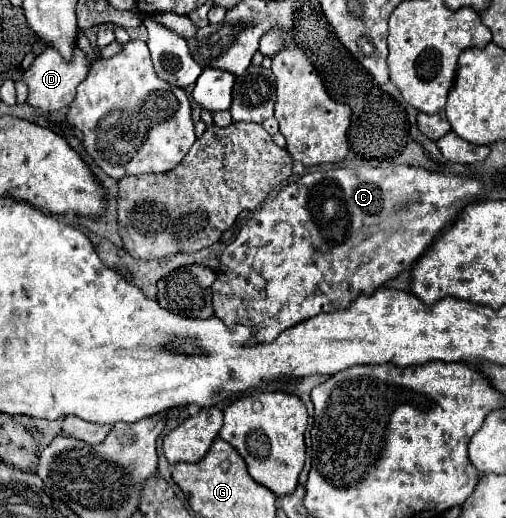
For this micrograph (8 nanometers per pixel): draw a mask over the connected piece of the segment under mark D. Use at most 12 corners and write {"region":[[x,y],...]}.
{"region":[[46,47],[22,73],[26,103],[44,113],[68,107],[90,61]]}

